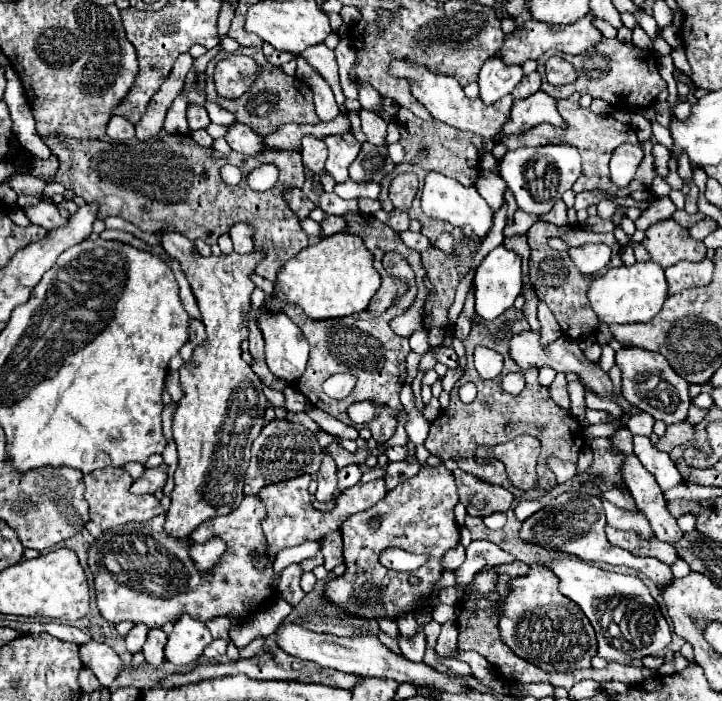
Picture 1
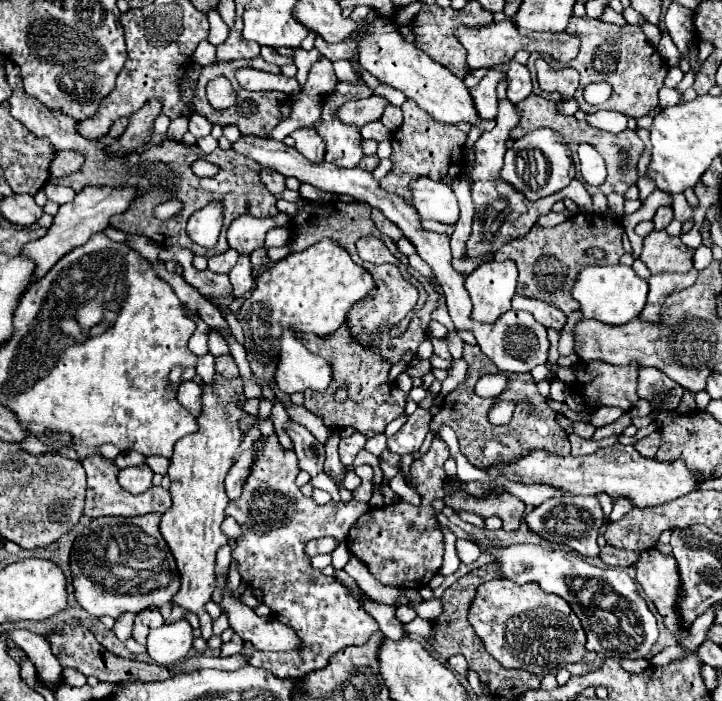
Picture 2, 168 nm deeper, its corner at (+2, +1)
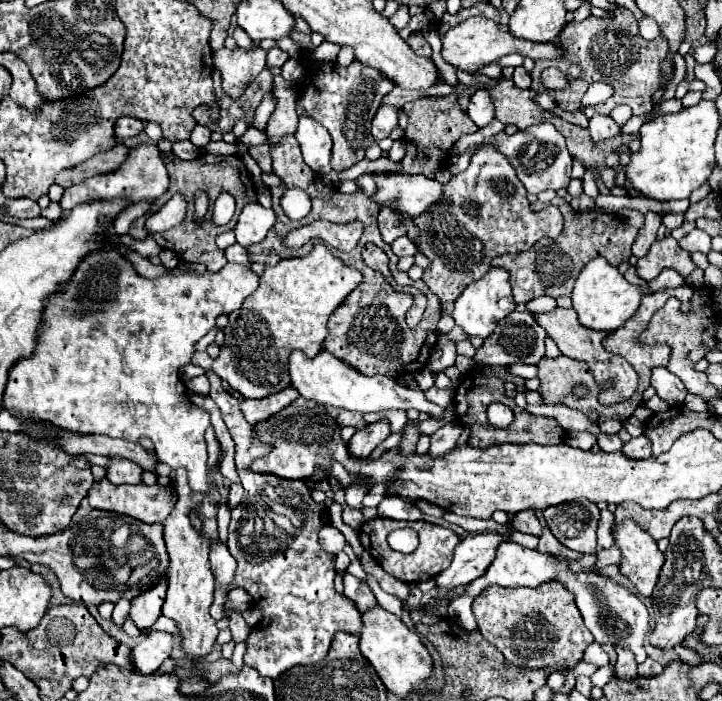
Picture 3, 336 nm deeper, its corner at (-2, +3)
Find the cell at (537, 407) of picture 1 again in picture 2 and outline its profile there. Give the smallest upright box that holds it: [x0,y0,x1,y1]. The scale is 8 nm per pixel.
[430,344,570,468]

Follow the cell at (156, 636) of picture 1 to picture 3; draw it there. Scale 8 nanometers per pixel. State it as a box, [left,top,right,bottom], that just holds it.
[130,578,168,630]

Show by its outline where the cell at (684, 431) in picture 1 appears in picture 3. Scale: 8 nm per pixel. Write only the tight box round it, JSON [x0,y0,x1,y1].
[620,436,652,460]

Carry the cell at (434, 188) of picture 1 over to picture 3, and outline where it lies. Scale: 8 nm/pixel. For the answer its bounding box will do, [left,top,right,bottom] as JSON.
[372,172,442,218]

